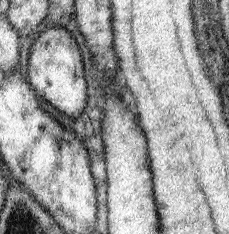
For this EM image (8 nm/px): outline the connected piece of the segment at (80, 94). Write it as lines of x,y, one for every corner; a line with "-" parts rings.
46,24
46,27
30,48
28,60
29,84
33,87
36,94
43,100
47,100
51,106
54,106
71,119
77,117
85,108
87,100
88,84
85,82
84,62
80,50
80,45
73,38
73,33
65,30
57,24

